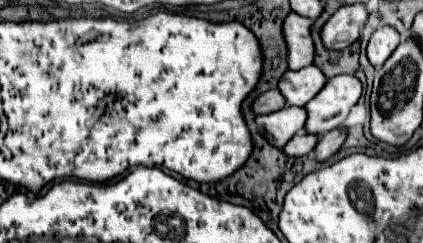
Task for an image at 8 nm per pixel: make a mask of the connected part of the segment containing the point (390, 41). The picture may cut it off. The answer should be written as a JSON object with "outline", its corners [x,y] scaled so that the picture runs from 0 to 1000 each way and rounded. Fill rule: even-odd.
{"outline":[[[901,107],[882,132],[872,181],[868,181],[868,239],[877,272],[896,280],[910,263],[910,247],[929,222],[929,206],[943,189],[948,156],[943,132],[924,107]]]}

